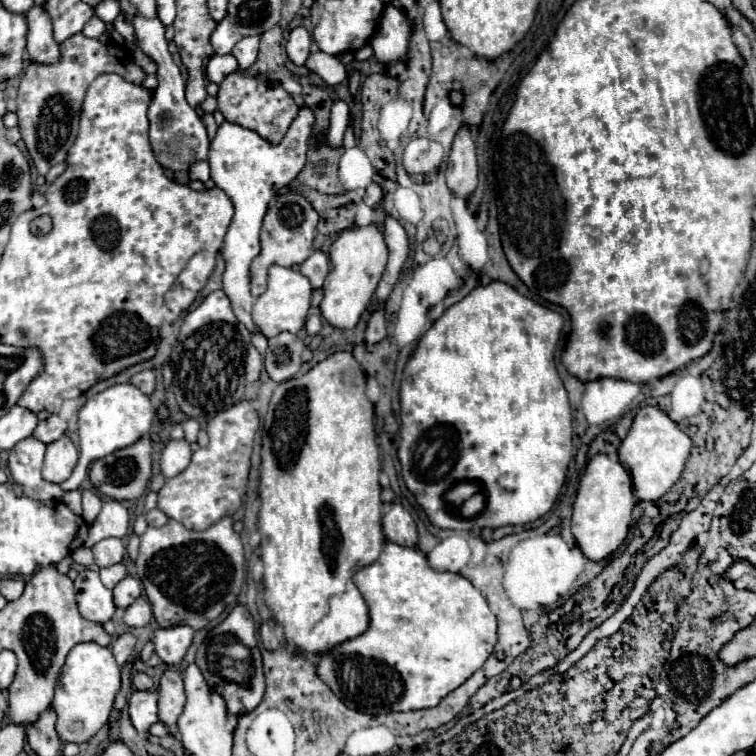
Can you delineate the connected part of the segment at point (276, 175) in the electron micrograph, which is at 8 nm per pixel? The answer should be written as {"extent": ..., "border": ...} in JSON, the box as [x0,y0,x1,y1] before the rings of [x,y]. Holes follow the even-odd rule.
{"extent":[208,107,314,333],"border":[[[308,107],[300,109],[298,117],[292,121],[284,141],[280,145],[268,145],[256,131],[244,129],[240,125],[224,121],[218,129],[218,135],[210,143],[208,163],[210,163],[210,177],[232,201],[234,205],[234,217],[232,223],[224,235],[222,243],[222,259],[226,263],[226,271],[222,275],[224,293],[228,295],[236,319],[246,325],[250,333],[258,333],[258,325],[252,321],[252,305],[254,297],[250,293],[250,263],[260,253],[260,225],[262,217],[268,209],[270,199],[278,193],[278,189],[286,187],[304,167],[304,157],[312,139],[312,123],[314,115]],[[266,157],[272,161],[270,165],[264,165]]]}

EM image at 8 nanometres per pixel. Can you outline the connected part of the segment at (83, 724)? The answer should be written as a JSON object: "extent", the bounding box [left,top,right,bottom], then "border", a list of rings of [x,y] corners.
{"extent":[52,643,120,743],"border":[[[98,643],[76,645],[68,653],[54,687],[52,709],[56,711],[58,717],[56,731],[60,739],[72,743],[86,743],[90,737],[94,737],[106,725],[118,691],[120,691],[120,667],[116,665],[112,651]]]}

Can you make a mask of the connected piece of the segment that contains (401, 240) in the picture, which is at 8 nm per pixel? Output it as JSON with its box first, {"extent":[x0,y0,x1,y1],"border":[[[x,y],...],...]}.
{"extent":[376,215,410,301],"border":[[[390,215],[384,221],[384,241],[388,245],[388,265],[386,265],[386,271],[378,283],[378,289],[376,289],[376,297],[380,301],[386,301],[392,287],[396,285],[402,265],[408,257],[408,249],[410,249],[408,235],[406,235],[404,227]]]}

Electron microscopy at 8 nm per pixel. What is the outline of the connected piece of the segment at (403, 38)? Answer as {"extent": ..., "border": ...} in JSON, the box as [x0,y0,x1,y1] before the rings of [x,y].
{"extent":[370,5,412,65],"border":[[[386,5],[384,17],[380,19],[380,29],[376,31],[376,37],[372,37],[370,41],[374,57],[384,65],[404,61],[408,51],[410,31],[412,31],[410,19],[400,9]]]}

